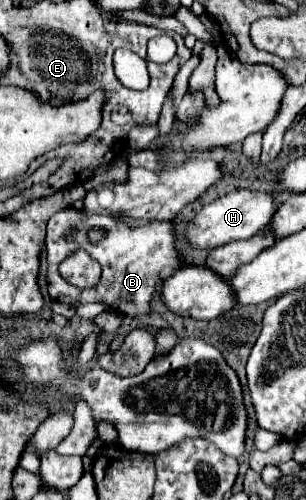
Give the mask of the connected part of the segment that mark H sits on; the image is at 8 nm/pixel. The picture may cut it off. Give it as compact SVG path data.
M232 191L208 205L204 205L204 209L190 221L186 235L192 243L192 247L198 249L214 249L220 245L226 245L230 241L238 241L238 239L250 239L256 233L264 231L274 213L278 211L276 199L272 193L260 193L260 191Z

